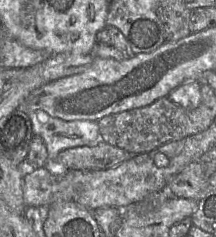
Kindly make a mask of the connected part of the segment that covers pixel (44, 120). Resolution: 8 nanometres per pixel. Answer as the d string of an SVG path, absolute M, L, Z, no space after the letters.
M23 104L18 109L29 116L33 135L43 139L47 148L48 159L51 161L54 161L58 154L64 150L95 146L101 141L98 122L88 120L64 121L51 117L43 110L28 110Z

